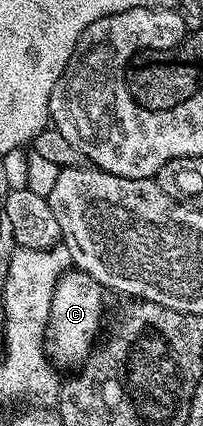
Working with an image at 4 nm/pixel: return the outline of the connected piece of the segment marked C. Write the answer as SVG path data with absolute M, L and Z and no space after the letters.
M70 270L57 279L55 294L51 298L49 326L45 329L45 354L58 369L76 369L93 351L99 340L97 331L101 328L101 315L105 312L105 296L106 289L86 272Z

